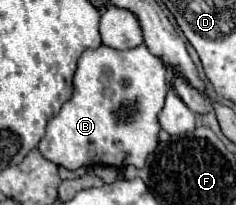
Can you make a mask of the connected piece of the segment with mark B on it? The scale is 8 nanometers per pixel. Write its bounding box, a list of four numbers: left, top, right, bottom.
[39,44,169,170]

